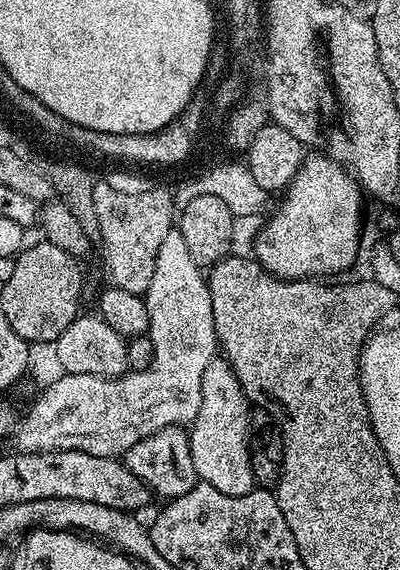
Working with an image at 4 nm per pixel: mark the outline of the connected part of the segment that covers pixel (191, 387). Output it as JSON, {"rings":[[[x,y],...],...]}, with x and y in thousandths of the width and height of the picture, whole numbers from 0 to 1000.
{"rings":[[[440,404],[420,407],[410,414],[408,425],[400,426],[400,439],[398,446],[390,447],[390,467],[383,475],[378,500],[370,502],[360,525],[370,537],[370,558],[375,560],[370,588],[380,600],[380,614],[385,616],[385,630],[373,633],[370,644],[355,653],[318,651],[315,658],[303,663],[233,660],[230,656],[180,656],[178,653],[148,658],[148,667],[130,668],[88,698],[85,711],[68,719],[65,726],[60,723],[60,728],[48,735],[40,753],[40,767],[45,765],[45,779],[40,779],[43,791],[148,793],[150,789],[210,789],[220,796],[295,804],[313,796],[323,786],[340,782],[340,775],[370,768],[390,754],[410,754],[413,751],[433,751],[438,747],[473,747],[485,742],[490,726],[500,719],[500,670],[510,663],[510,647],[520,642],[525,632],[538,630],[548,609],[545,595],[535,584],[535,567],[530,565],[530,537],[518,486],[510,482],[508,472],[495,470],[490,460],[480,460],[480,453],[470,453],[470,432],[463,430],[460,418],[450,418],[450,411]]]}

